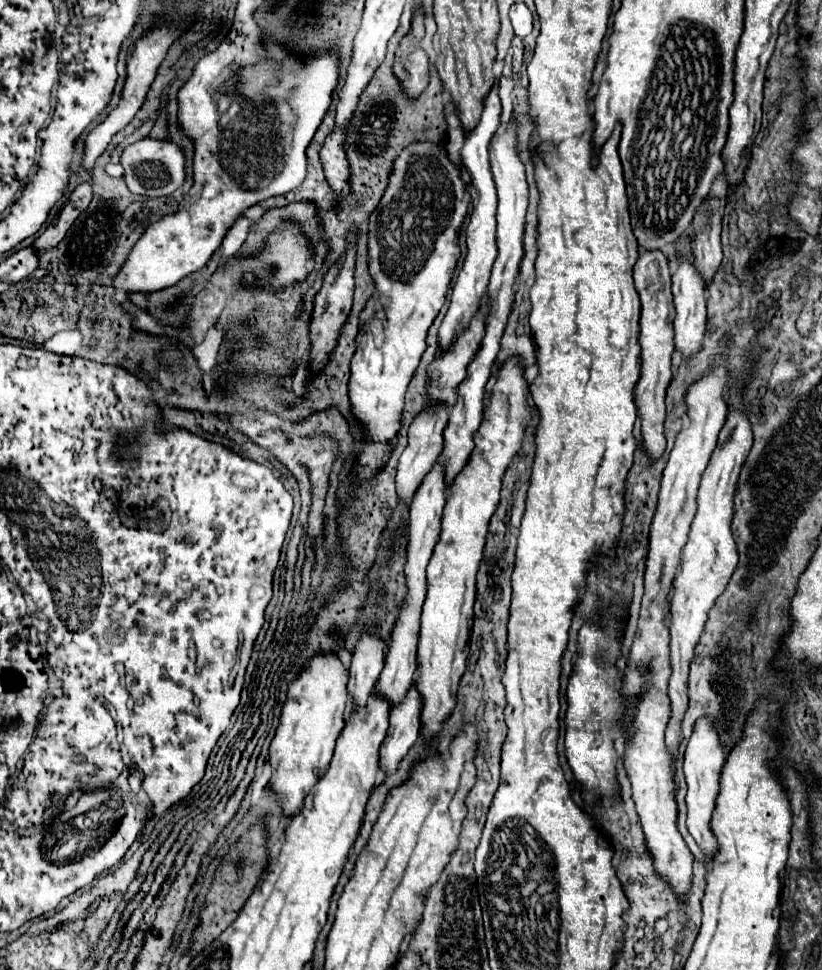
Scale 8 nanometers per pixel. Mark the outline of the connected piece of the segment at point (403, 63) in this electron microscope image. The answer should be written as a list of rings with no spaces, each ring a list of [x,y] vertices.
[[[422,14],[412,22],[412,34],[406,36],[396,52],[396,76],[404,84],[408,96],[420,94],[428,84],[428,56],[418,46],[418,40],[424,36]]]

